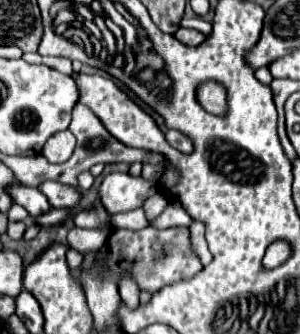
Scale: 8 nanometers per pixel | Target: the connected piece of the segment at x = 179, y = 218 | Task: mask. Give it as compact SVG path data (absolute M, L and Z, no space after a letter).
M176 200L168 202L164 212L160 216L156 216L154 220L150 220L152 226L156 228L170 228L170 226L190 226L194 220L190 218L190 214L186 214L186 210L182 208L182 204L178 204Z

